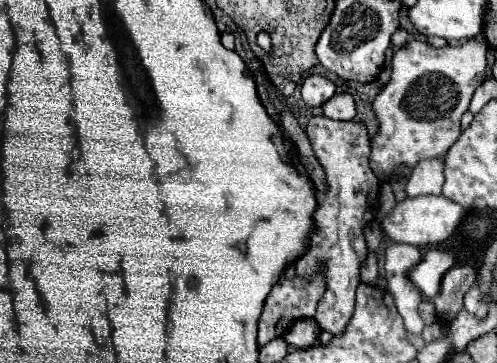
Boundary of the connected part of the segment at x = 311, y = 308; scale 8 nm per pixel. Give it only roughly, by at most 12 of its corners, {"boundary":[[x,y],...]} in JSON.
{"boundary":[[324,274],[280,276],[258,320],[264,346],[314,318]]}

